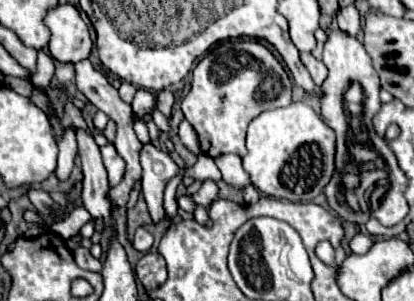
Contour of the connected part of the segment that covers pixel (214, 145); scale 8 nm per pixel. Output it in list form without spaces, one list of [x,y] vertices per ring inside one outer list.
[[[226,39],[204,55],[192,71],[192,89],[182,101],[186,121],[200,139],[208,157],[224,153],[246,155],[246,127],[266,109],[286,107],[292,101],[292,83],[276,55],[256,39]]]

